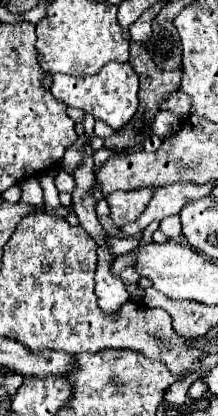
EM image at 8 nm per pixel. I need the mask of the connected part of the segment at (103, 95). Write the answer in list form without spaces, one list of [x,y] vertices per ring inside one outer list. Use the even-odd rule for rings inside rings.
[[[110,62],[94,76],[66,76],[54,74],[52,94],[56,100],[62,100],[66,106],[82,108],[84,112],[92,112],[94,118],[104,120],[112,130],[120,130],[138,108],[139,77],[130,68],[129,62]]]

